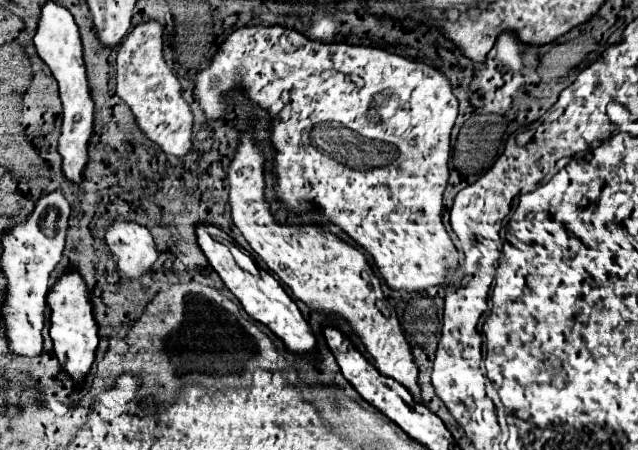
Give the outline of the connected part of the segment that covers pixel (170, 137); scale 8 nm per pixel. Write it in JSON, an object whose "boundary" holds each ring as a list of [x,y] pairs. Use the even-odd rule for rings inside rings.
{"boundary":[[[158,21],[136,25],[118,49],[116,93],[132,109],[140,129],[166,153],[182,157],[188,153],[190,123],[174,123],[174,73],[162,57],[162,27]]]}

